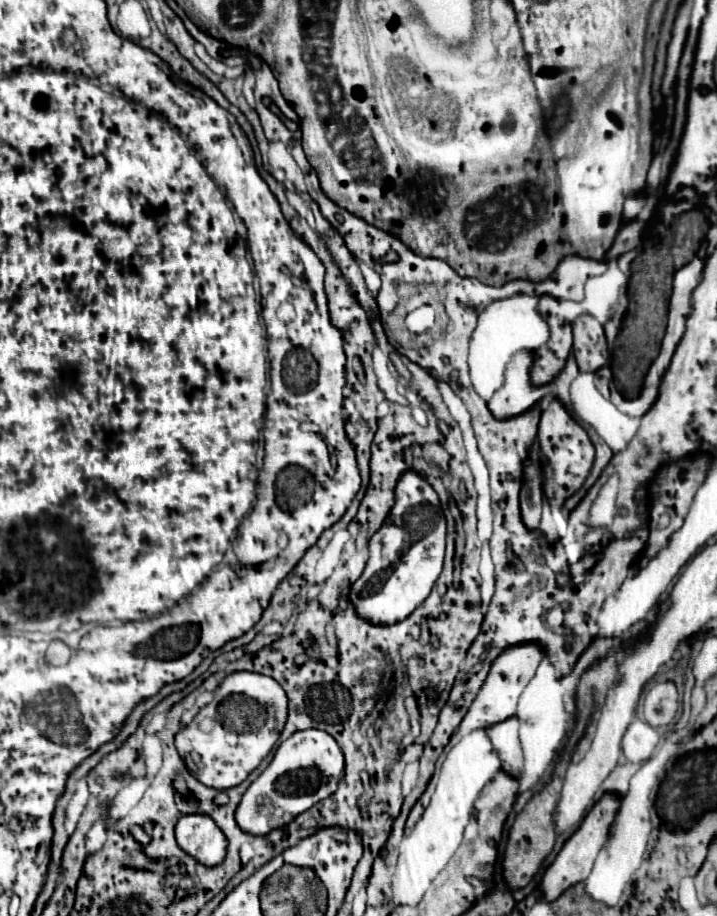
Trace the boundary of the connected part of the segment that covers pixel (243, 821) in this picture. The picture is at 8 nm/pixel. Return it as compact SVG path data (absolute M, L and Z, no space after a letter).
M323 730L295 732L277 748L271 764L247 788L235 810L235 820L243 832L265 836L273 828L289 824L301 810L309 810L315 802L331 796L337 790L343 772L345 758L331 734Z

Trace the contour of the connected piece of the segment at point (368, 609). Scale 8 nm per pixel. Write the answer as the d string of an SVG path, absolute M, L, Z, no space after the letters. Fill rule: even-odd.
M411 468L399 476L395 486L395 506L391 508L389 516L389 522L383 524L369 540L369 562L363 576L351 586L351 602L355 604L355 610L359 616L375 624L393 624L407 618L429 596L435 580L441 574L445 556L445 516L439 496L417 470Z

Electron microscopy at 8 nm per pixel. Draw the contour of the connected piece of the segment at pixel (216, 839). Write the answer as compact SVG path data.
M187 814L179 818L177 844L207 868L219 866L227 856L227 838L207 814Z

